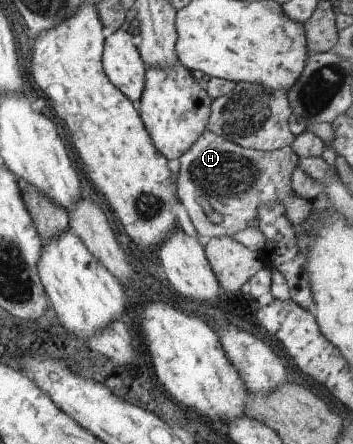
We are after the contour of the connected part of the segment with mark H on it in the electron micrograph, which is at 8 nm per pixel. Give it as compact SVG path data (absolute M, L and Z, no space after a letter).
M205 129L199 140L181 156L177 180L179 201L187 210L201 242L204 244L209 239L233 235L247 228L258 229L257 212L263 206L271 204L283 204L287 210L287 218L293 224L303 223L310 216L311 202L299 198L291 189L291 174L297 160L298 157L292 147L283 147L274 151L245 148Z

